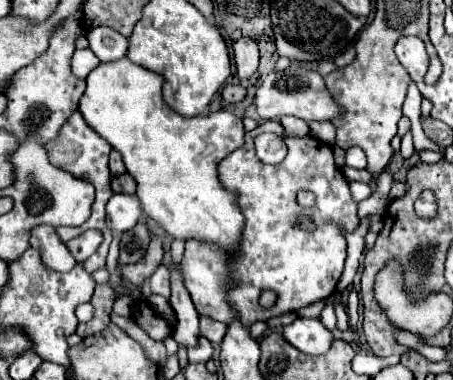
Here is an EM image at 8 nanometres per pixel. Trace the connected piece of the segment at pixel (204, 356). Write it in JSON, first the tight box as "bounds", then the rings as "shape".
{"bounds":[188,335,214,363],"shape":[[[202,335],[198,339],[198,345],[192,347],[192,349],[188,349],[188,359],[192,363],[206,363],[206,361],[212,359],[212,355],[214,355],[212,343],[208,339],[204,339]]]}

